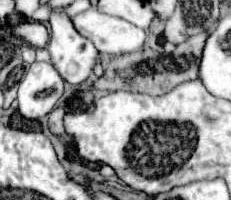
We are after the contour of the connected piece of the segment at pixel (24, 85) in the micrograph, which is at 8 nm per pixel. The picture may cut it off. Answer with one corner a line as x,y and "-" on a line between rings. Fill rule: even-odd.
48,62
30,64
18,82
18,112
28,120
40,120
54,110
64,90
64,80

